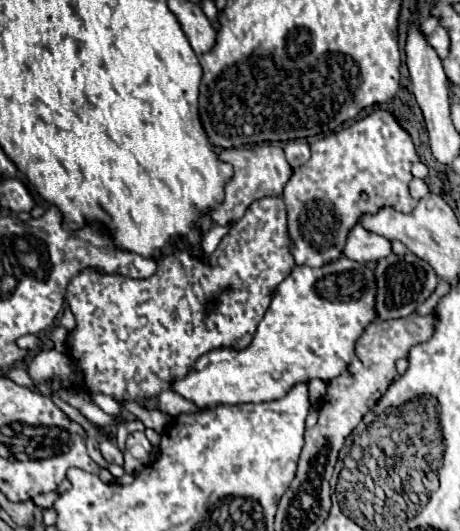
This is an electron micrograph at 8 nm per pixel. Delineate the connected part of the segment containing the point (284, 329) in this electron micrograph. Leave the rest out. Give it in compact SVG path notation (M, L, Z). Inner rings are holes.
M340 257L320 269L294 267L258 323L248 349L214 349L198 359L186 379L172 383L172 389L194 401L198 407L220 403L264 403L282 399L296 383L318 377L330 381L346 371L354 347L364 329L376 321L376 277L366 265Z

